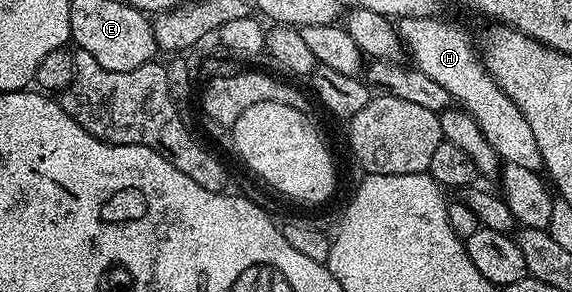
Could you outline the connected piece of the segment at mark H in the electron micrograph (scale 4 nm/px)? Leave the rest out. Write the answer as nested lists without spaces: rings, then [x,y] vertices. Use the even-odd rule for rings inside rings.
[[[407,17],[398,21],[397,29],[399,38],[404,42],[408,55],[412,56],[412,63],[416,69],[425,72],[431,80],[437,82],[451,94],[452,99],[477,119],[478,127],[484,133],[486,140],[492,144],[494,151],[497,152],[504,163],[516,164],[527,168],[536,173],[544,169],[543,157],[534,139],[533,128],[530,127],[528,120],[522,115],[521,110],[513,104],[509,96],[502,93],[500,86],[492,79],[491,74],[484,68],[482,57],[478,52],[476,43],[470,34],[459,24],[441,20],[442,17]]]

